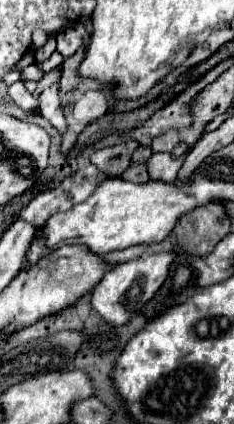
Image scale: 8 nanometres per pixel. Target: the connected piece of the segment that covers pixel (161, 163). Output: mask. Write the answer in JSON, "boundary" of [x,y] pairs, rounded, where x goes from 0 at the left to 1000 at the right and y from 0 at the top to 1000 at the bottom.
{"boundary":[[[808,356],[782,361],[774,370],[731,370],[722,361],[654,361],[654,370],[628,384],[628,399],[637,399],[645,422],[739,432],[756,422],[765,394],[791,384],[791,370],[799,366],[808,366]]]}

